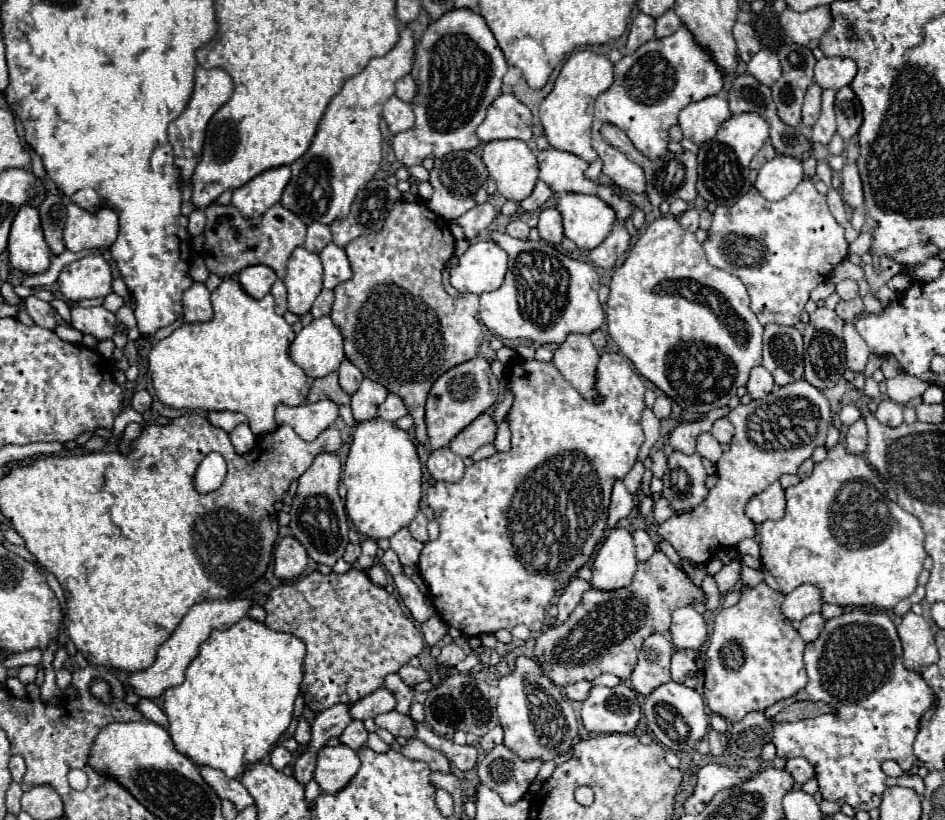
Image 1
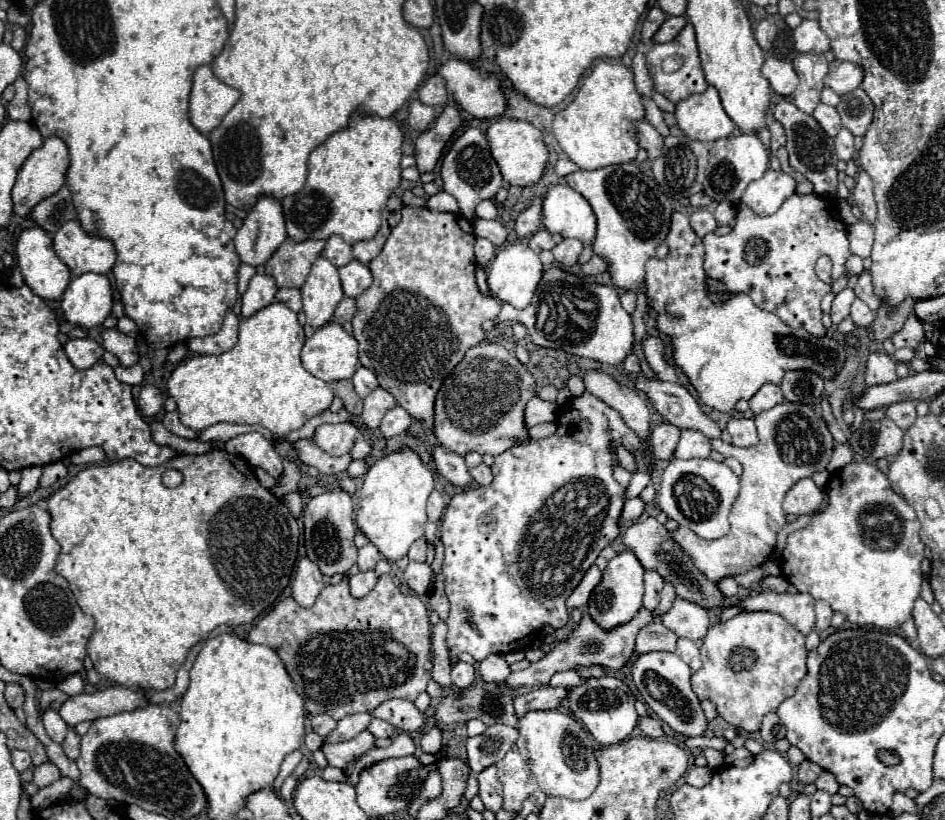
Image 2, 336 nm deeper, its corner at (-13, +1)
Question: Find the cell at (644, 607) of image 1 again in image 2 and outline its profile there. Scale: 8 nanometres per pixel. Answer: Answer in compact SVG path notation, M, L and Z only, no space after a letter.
M640 609L636 613L636 617L632 621L628 621L626 625L620 625L618 629L612 629L610 633L598 629L598 625L594 625L594 621L590 621L590 615L586 615L580 625L574 629L574 633L570 635L568 641L558 643L544 659L540 659L538 663L530 663L530 667L522 669L522 671L514 671L508 675L508 679L504 681L504 685L508 687L540 687L540 685L548 685L550 677L558 671L568 671L568 669L576 669L580 665L588 667L588 665L600 665L606 669L622 669L626 665L626 661L634 655L634 639L638 635L638 629L642 629L642 625L652 621L652 613L646 609Z

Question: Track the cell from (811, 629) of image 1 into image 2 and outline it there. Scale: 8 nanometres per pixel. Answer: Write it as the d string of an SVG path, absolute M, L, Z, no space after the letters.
M816 601L814 609L816 609L816 631L826 631L830 627L830 619L834 611L826 601Z

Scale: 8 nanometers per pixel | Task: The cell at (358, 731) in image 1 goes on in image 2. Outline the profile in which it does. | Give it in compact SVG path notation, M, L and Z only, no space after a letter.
M372 719L368 731L374 733L376 737L394 737L396 735L396 729L390 723L382 721L382 719Z

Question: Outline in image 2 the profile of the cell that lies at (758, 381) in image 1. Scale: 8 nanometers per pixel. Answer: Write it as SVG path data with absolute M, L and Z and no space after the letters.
M766 383L764 387L758 389L758 393L750 399L750 409L754 415L762 413L762 411L768 411L772 409L774 405L778 403L784 403L784 397L782 397L782 389L778 385L772 385L772 383Z

